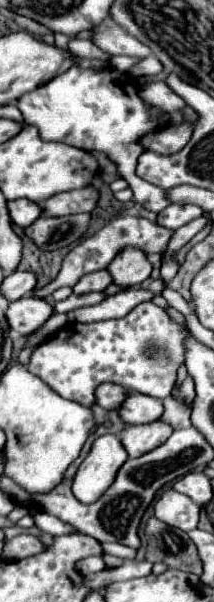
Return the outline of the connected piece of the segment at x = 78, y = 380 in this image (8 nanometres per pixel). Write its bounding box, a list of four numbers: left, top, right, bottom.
[27,301,191,407]

